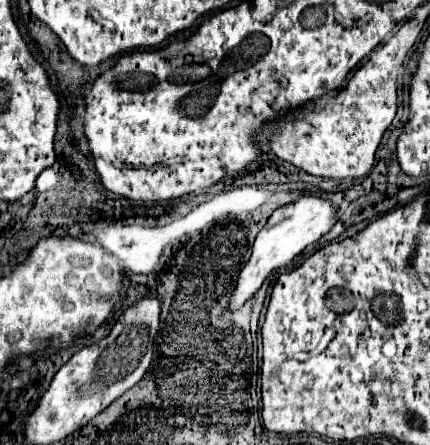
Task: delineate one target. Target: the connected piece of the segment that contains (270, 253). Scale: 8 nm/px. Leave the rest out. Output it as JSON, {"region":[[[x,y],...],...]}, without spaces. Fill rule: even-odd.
{"region":[[[300,197],[298,201],[276,209],[270,215],[266,227],[258,233],[258,237],[254,241],[252,255],[246,261],[244,269],[240,271],[238,281],[236,281],[234,289],[232,289],[232,295],[230,295],[230,301],[228,301],[228,309],[230,311],[238,311],[248,299],[252,299],[258,293],[258,289],[262,287],[264,279],[272,271],[276,271],[280,267],[286,267],[298,253],[302,253],[308,245],[312,245],[324,233],[328,233],[330,227],[336,221],[338,221],[336,209],[332,207],[332,203],[328,199],[322,199],[322,197]]]}

